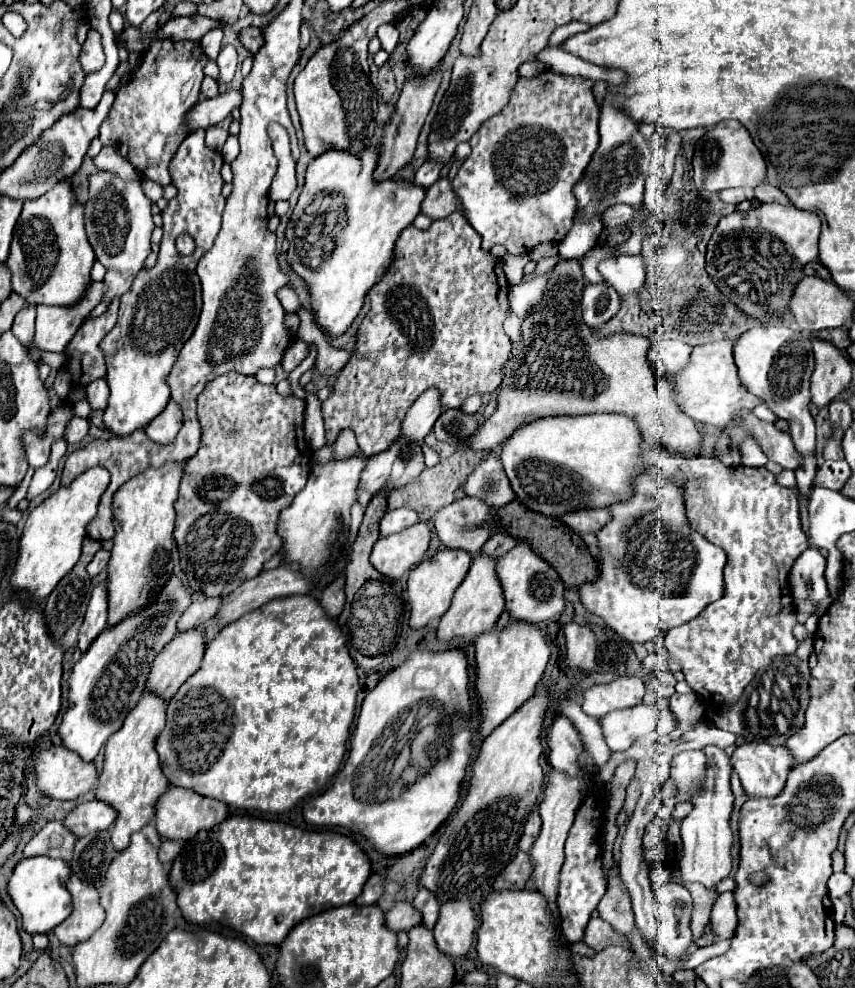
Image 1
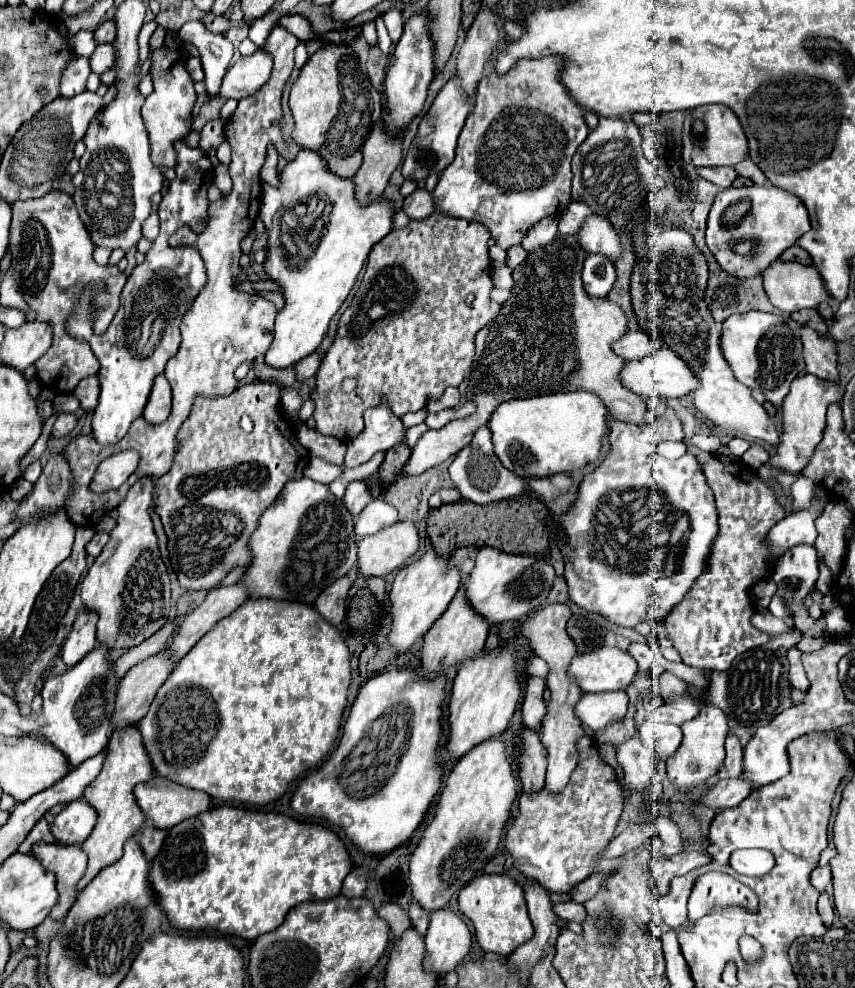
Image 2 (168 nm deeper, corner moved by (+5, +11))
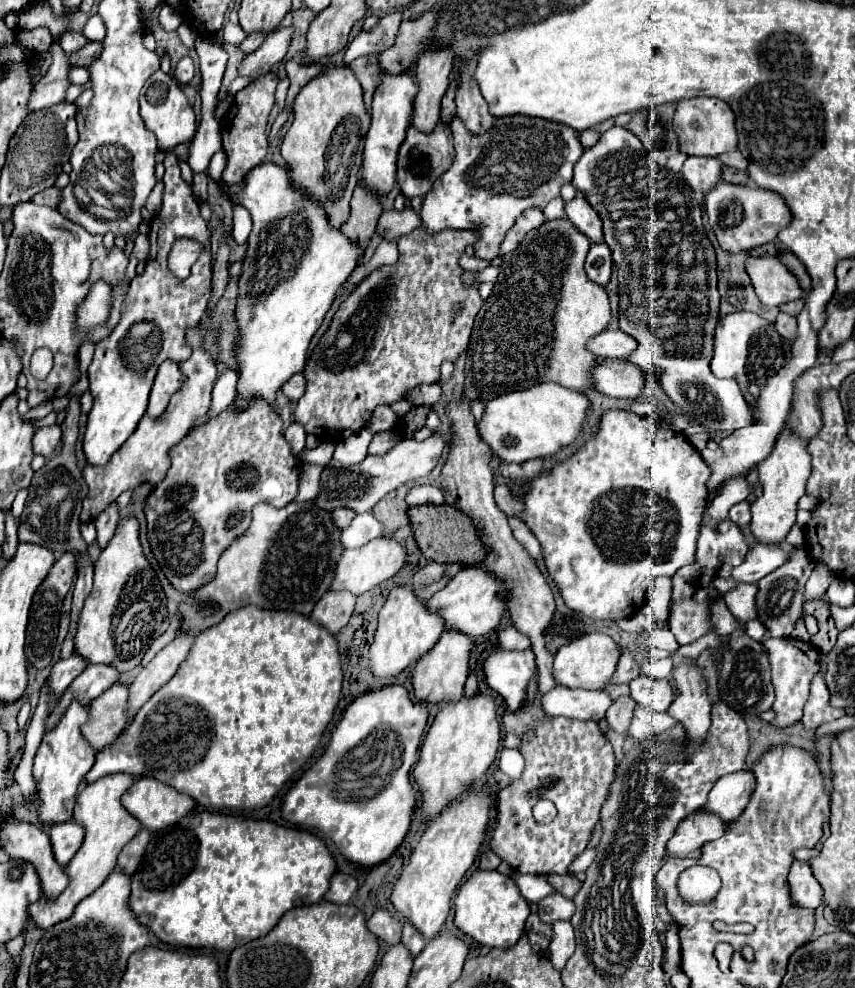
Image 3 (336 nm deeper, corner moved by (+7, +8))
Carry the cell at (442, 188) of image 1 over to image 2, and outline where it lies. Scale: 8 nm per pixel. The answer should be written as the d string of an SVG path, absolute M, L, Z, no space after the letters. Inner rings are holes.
M426 188L414 190L414 192L404 200L402 210L404 210L412 220L422 220L422 218L430 216L430 214L436 210L432 192L428 192Z

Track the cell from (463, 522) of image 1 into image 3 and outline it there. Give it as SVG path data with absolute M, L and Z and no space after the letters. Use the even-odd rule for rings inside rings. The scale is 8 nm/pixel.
M414 485L412 491L408 491L408 495L406 495L406 503L410 507L428 505L428 503L440 505L440 503L444 503L444 493L436 485Z

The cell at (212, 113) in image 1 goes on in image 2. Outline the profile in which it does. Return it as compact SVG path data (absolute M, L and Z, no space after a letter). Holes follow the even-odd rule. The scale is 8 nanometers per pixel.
M258 48L250 58L240 58L224 76L220 92L214 96L222 102L234 98L242 100L258 92L258 88L270 78L272 58L268 52Z

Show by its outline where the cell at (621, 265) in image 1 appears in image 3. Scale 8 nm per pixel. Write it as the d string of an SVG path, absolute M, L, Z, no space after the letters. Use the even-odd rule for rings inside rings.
M580 191L576 193L576 197L572 201L568 201L564 205L564 211L566 211L568 219L576 225L576 229L580 233L584 233L592 243L602 241L602 221Z

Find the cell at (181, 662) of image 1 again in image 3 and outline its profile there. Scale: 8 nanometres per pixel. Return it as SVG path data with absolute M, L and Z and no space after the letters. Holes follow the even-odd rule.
M112 685L88 705L88 721L82 725L82 735L96 753L112 745L128 725L124 715L126 699L128 689L124 685Z

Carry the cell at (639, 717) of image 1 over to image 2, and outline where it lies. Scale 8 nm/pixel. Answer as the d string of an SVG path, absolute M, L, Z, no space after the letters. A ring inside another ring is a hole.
M624 690L594 696L584 694L574 710L584 726L588 726L592 732L598 732L614 722L622 722L628 714L628 704L630 698Z

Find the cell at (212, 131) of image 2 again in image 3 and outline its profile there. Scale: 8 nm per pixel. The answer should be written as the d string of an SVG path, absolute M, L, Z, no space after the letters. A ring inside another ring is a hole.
M199 173L193 175L192 190L197 202L204 203L207 199L208 175Z

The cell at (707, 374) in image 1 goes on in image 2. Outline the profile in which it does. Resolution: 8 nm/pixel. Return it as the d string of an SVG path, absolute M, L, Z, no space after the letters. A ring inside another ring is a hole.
M662 346L656 352L652 352L650 356L642 358L642 360L632 360L626 364L626 368L622 370L620 380L626 384L626 388L630 388L632 392L650 398L650 396L664 396L664 398L686 398L690 392L694 392L700 386L698 374L690 368L690 364L686 360L682 360L672 348Z

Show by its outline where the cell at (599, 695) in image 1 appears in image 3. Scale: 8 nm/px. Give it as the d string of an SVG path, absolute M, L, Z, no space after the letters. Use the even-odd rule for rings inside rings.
M586 633L566 645L562 645L554 653L554 665L552 665L552 675L554 679L564 685L564 687L580 687L580 689L602 689L612 673L616 671L616 663L620 659L620 649L612 641L612 637L604 633Z

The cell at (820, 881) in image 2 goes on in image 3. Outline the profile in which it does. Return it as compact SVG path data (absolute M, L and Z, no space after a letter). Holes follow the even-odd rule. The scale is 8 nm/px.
M792 861L790 865L790 875L788 875L788 885L790 885L790 897L796 907L808 907L816 909L822 903L822 891L820 883L816 883L816 877L812 875L812 869L808 863Z

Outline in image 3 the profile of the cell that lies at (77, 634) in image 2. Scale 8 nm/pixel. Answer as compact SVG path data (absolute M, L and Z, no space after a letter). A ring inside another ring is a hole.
M72 655L72 657L68 657L68 659L62 659L60 663L56 663L54 667L52 667L52 673L50 673L50 677L48 677L48 687L50 687L50 691L56 695L56 697L60 697L64 691L66 691L66 687L86 669L86 661L80 657L80 655Z

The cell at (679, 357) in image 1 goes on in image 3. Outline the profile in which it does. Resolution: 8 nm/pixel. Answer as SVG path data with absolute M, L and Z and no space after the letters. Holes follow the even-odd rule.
M602 331L588 341L588 351L596 357L610 357L610 359L628 359L628 355L636 349L636 341L622 333L622 331Z

